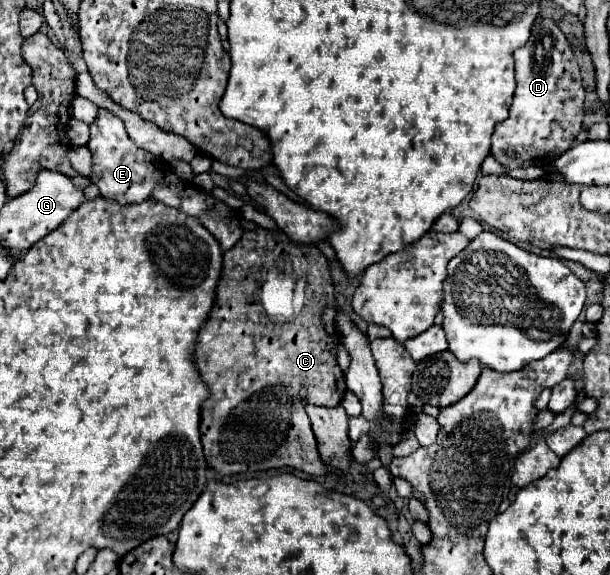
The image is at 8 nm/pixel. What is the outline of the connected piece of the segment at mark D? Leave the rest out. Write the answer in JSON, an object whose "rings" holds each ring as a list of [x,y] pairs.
{"rings":[[[551,19],[533,25],[529,41],[515,51],[515,81],[513,105],[509,117],[495,127],[491,155],[505,167],[549,167],[581,131],[585,99],[573,49]]]}

